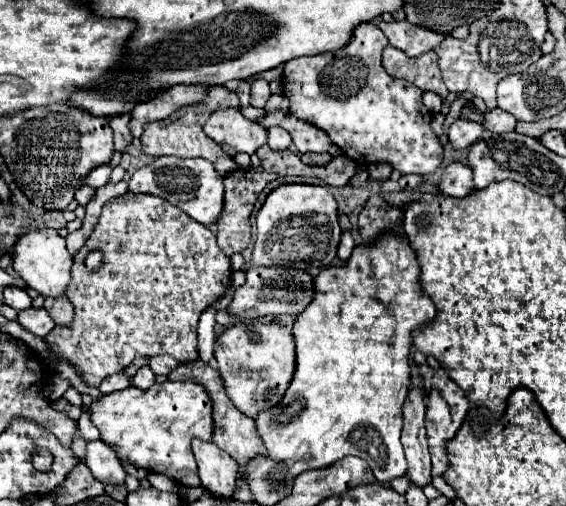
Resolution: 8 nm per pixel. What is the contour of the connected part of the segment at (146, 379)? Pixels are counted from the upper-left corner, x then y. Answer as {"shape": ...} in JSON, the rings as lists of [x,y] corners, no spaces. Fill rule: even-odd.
{"shape":[[[147,365],[141,367],[141,369],[135,373],[135,377],[133,377],[133,385],[139,387],[139,389],[149,389],[153,383],[155,383],[155,375],[153,375],[153,371],[151,371]]]}

